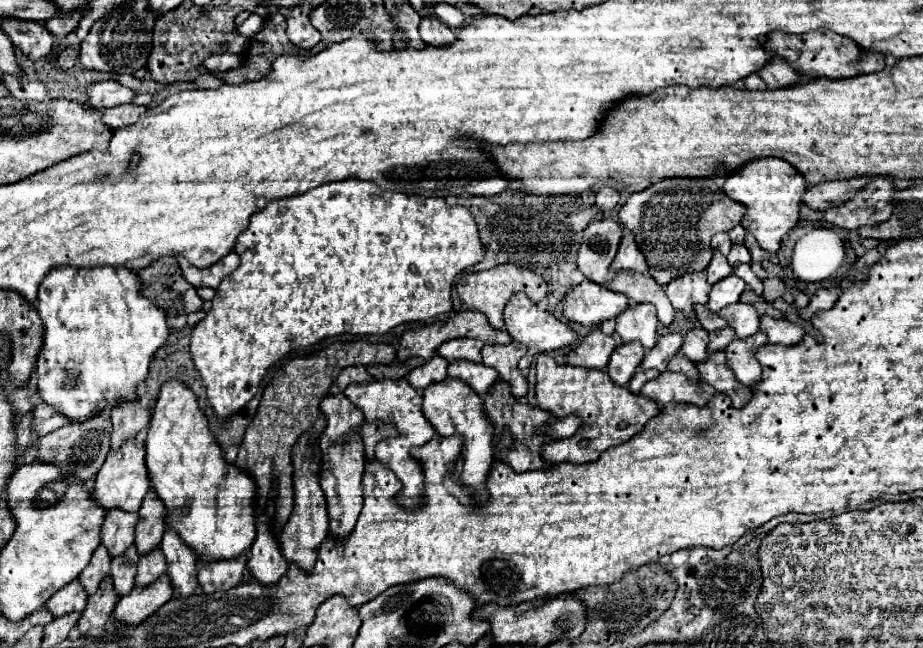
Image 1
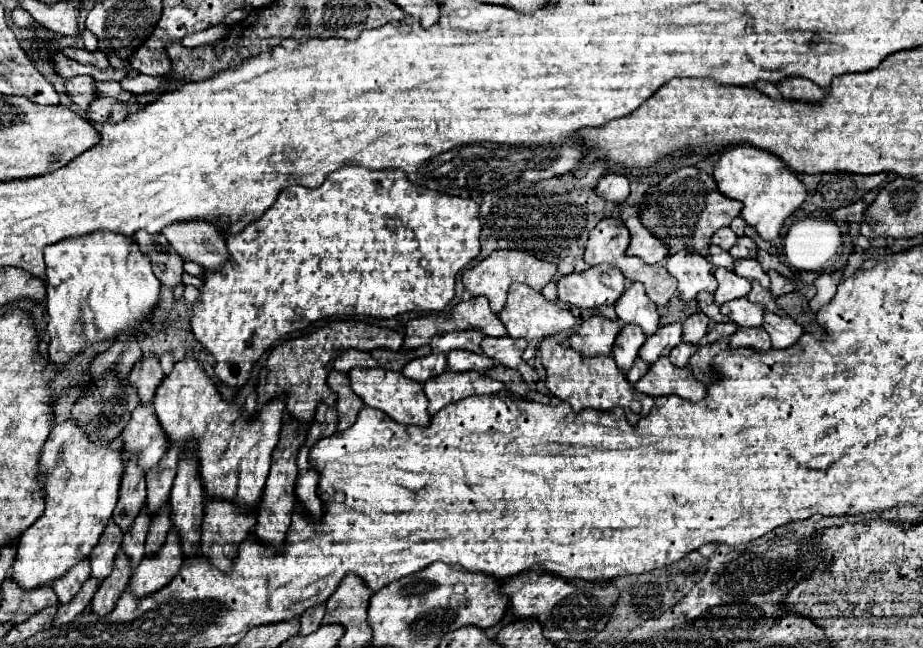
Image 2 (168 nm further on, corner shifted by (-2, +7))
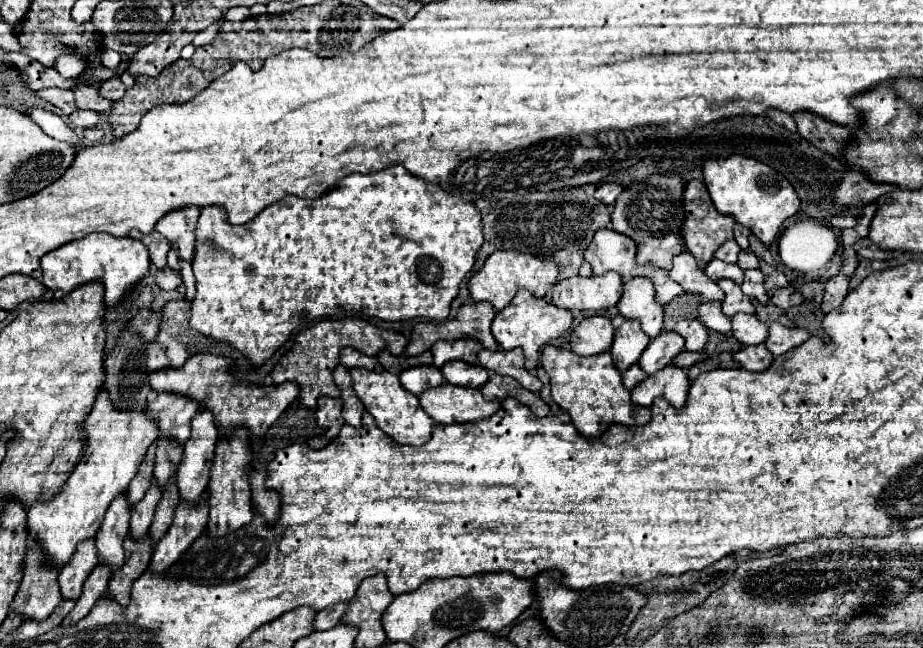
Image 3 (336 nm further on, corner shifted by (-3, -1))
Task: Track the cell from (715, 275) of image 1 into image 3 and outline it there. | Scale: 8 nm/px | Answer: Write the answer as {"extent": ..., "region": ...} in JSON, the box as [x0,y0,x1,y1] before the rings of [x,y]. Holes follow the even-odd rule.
{"extent":[706,259,744,283],"region":[[[712,259],[706,267],[706,275],[712,279],[712,281],[720,281],[720,279],[732,279],[734,283],[742,283],[744,279],[744,271],[738,267],[738,265],[726,265],[722,263],[720,259]]]}

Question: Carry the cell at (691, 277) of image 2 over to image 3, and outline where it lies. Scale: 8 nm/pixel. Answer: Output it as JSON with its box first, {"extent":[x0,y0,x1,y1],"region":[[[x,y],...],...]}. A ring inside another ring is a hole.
{"extent":[670,251,724,301],"region":[[[682,251],[674,257],[674,267],[670,271],[670,277],[682,285],[684,291],[698,293],[704,301],[722,301],[724,291],[718,289],[718,285],[706,277],[702,269],[698,269],[694,257],[688,251]]]}

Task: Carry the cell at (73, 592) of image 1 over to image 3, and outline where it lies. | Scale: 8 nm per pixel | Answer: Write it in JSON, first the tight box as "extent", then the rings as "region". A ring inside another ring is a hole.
{"extent":[60,539,98,601],"region":[[[94,539],[84,541],[84,545],[80,545],[80,549],[76,549],[76,557],[72,557],[72,561],[68,561],[68,565],[64,565],[60,569],[62,597],[76,601],[82,593],[82,585],[84,585],[86,577],[90,575],[90,571],[96,565],[98,565],[98,561],[96,561]]]}

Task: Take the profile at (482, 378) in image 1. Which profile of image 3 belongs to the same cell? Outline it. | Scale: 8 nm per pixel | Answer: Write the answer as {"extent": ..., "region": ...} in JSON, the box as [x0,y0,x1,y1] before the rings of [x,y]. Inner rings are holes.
{"extent":[442,361,488,387],"region":[[[450,361],[442,367],[442,375],[452,385],[464,387],[482,387],[488,381],[488,371],[464,361]]]}

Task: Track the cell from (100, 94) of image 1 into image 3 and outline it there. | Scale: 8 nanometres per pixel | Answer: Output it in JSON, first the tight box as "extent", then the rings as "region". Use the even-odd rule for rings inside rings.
{"extent":[38,87,74,115],"region":[[[58,87],[42,89],[42,91],[38,91],[38,97],[44,99],[46,103],[56,105],[64,115],[74,113],[74,95],[70,89],[58,89]]]}

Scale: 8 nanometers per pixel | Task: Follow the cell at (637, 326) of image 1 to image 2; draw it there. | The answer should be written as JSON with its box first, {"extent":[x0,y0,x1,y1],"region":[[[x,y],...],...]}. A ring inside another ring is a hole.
{"extent":[615,283,659,337],"region":[[[631,283],[629,289],[615,303],[617,317],[623,323],[635,323],[649,337],[659,329],[659,313],[655,303],[647,297],[645,287],[641,283]]]}

